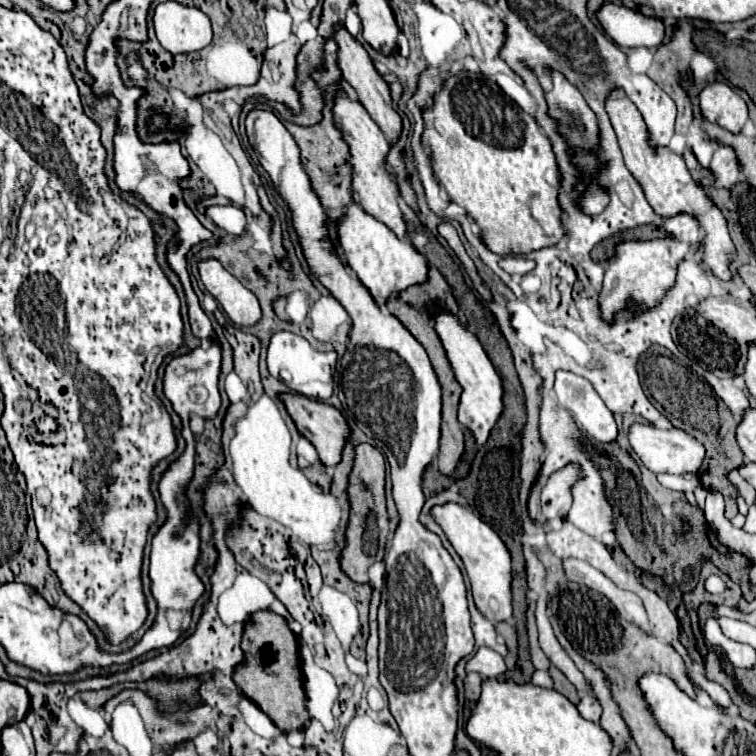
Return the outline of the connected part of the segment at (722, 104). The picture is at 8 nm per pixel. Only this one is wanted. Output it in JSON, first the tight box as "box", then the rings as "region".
{"box":[700,82,748,134],"region":[[[714,82],[700,92],[700,110],[706,120],[716,122],[718,126],[738,134],[746,120],[748,108],[746,102],[724,82]]]}

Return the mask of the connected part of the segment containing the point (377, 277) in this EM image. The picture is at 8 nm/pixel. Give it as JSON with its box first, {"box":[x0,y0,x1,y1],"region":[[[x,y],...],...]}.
{"box":[338,202,428,304],"region":[[[352,202],[340,218],[338,236],[344,248],[344,256],[348,258],[354,274],[370,290],[370,294],[378,298],[380,304],[384,304],[392,296],[398,296],[400,290],[426,280],[428,262],[412,246],[412,242],[408,238],[394,236],[394,232],[390,232],[386,224],[364,212],[356,202]]]}

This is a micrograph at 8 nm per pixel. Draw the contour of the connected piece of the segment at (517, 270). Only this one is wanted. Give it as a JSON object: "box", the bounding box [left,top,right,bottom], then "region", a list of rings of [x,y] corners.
{"box":[500,256,534,276],"region":[[[516,256],[516,258],[502,258],[500,268],[506,270],[512,276],[524,276],[534,270],[534,260],[528,260],[526,256]]]}

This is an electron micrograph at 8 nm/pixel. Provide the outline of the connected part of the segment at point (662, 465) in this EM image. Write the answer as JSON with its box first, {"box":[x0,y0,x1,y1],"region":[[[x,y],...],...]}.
{"box":[628,422,704,474],"region":[[[634,422],[628,430],[628,440],[632,450],[638,454],[642,464],[652,470],[652,472],[668,472],[668,474],[682,474],[682,472],[698,472],[702,458],[704,458],[704,446],[686,434],[680,428],[670,428],[670,430],[660,430],[654,424],[640,424]]]}

